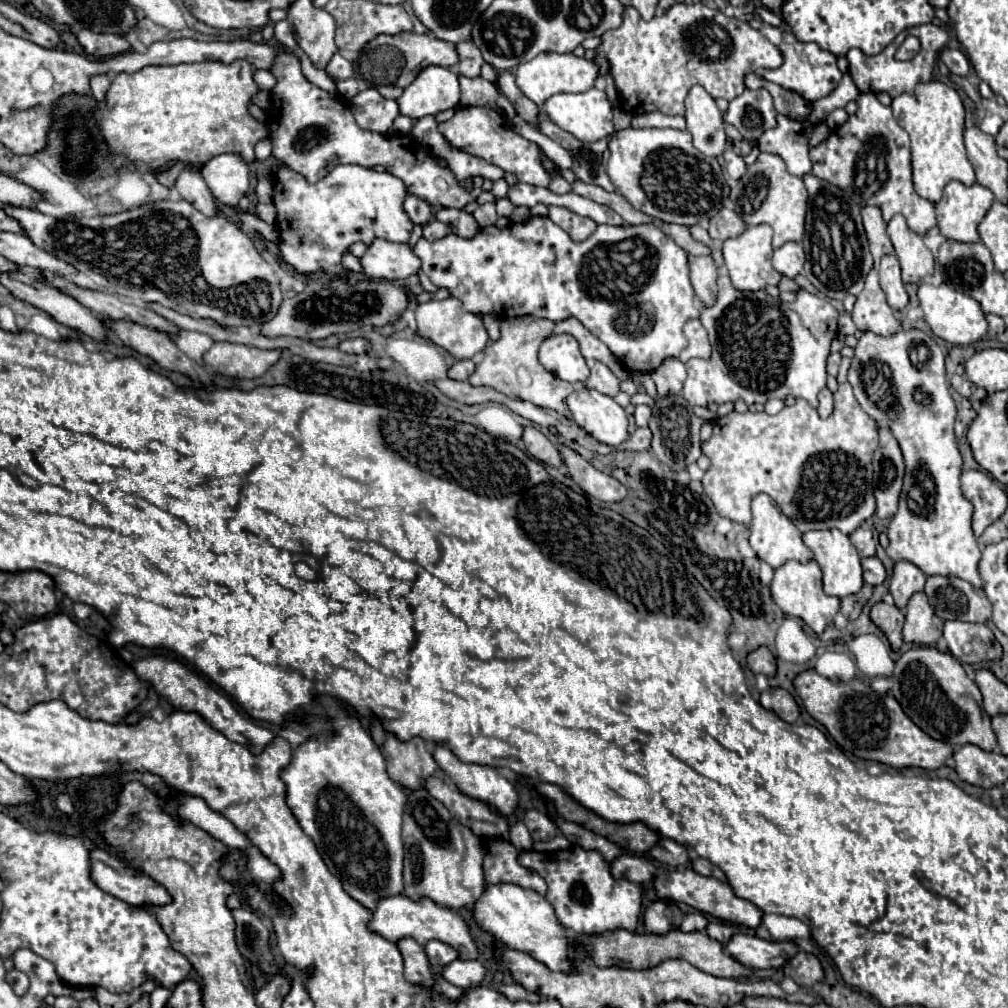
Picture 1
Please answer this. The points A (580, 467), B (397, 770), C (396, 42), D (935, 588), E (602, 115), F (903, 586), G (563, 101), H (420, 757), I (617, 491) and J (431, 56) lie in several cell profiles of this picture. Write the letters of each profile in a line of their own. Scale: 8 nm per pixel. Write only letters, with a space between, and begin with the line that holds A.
A I
B H
C J
D
E G
F

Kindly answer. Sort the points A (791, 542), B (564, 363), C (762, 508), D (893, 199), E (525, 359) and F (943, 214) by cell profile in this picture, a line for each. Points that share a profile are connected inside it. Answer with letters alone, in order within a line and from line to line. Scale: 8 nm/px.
A C
B
D
E
F

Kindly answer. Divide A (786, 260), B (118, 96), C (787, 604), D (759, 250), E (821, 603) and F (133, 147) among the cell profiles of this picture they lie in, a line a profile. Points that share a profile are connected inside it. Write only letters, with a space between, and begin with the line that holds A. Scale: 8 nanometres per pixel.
A
B F
C E
D

